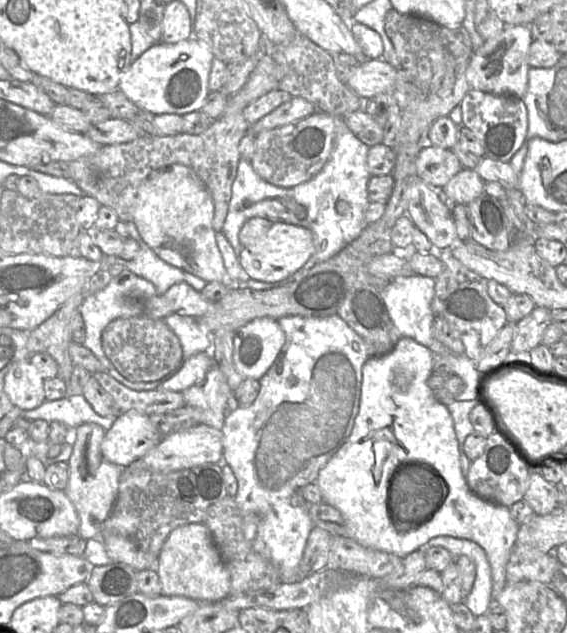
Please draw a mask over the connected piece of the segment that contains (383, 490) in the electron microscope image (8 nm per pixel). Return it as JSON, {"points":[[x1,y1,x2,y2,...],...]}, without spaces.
{"points":[[400,337,395,347,387,354,380,357,369,357,362,367,362,385,359,412,349,438,328,460,319,471,317,479,322,500,324,503,337,508,345,521,345,536,354,539,361,545,392,553,401,559,426,545,437,536,452,536,471,540,480,545,486,553,492,570,492,600,496,600,506,585,506,565,517,540,519,524,511,517,509,507,484,500,474,494,463,476,460,464,458,440,456,438,452,416,446,405,438,401,433,391,427,385,427,380,432,373,433,353,427,347,419,344,409,337]]}

